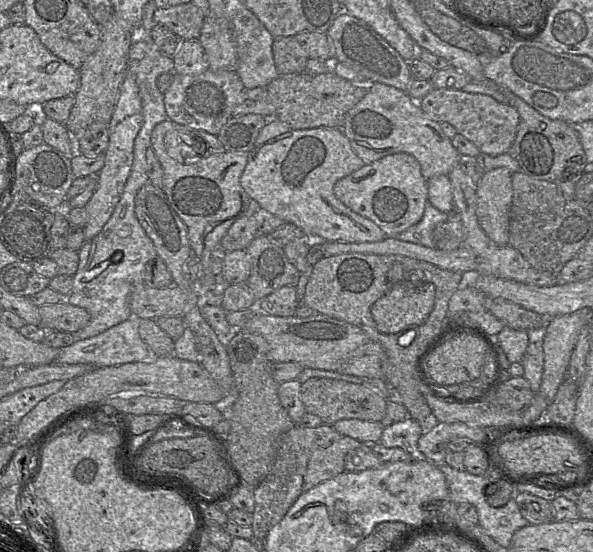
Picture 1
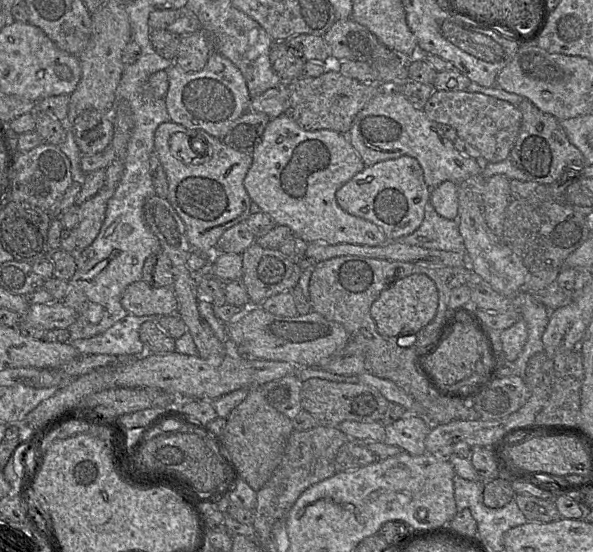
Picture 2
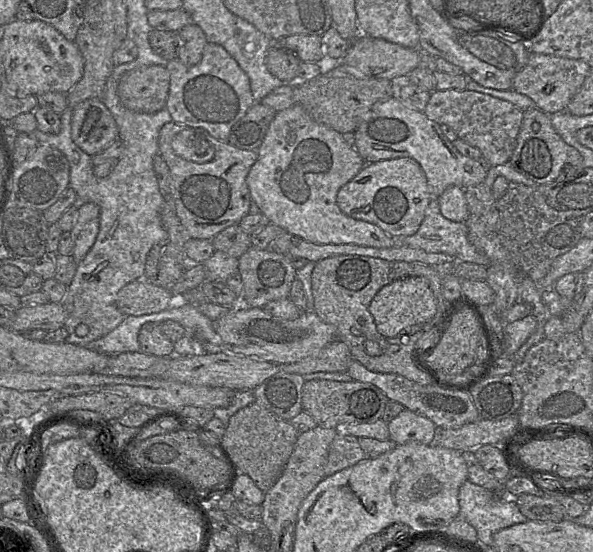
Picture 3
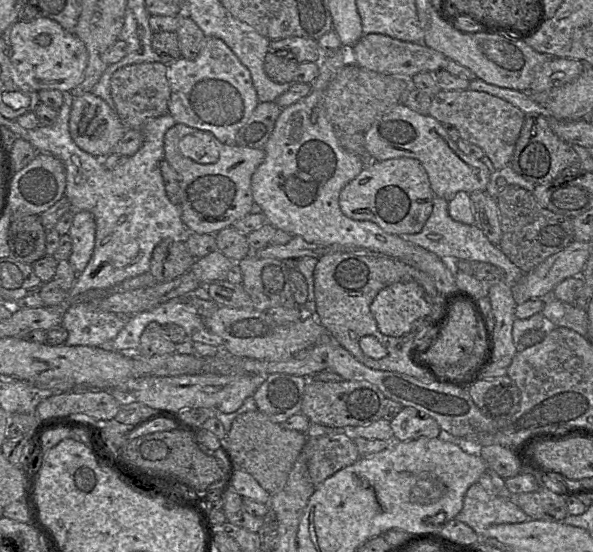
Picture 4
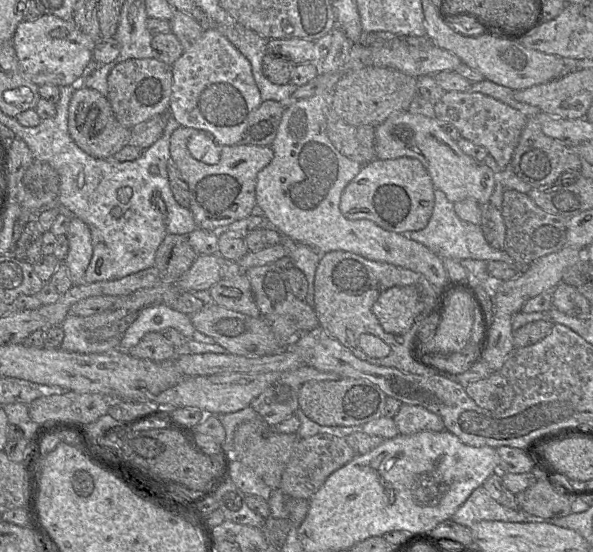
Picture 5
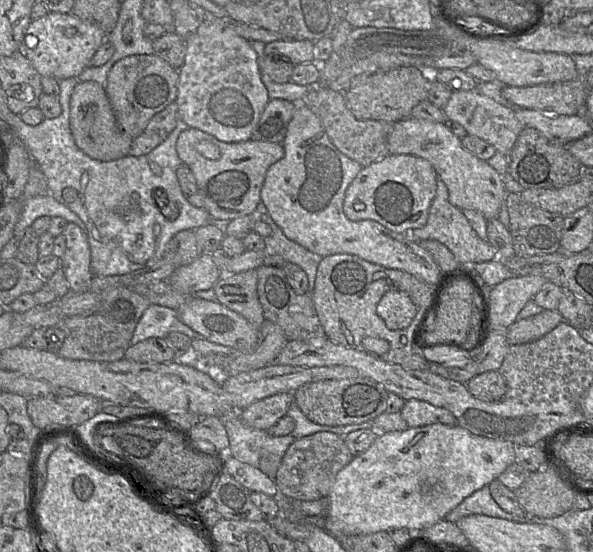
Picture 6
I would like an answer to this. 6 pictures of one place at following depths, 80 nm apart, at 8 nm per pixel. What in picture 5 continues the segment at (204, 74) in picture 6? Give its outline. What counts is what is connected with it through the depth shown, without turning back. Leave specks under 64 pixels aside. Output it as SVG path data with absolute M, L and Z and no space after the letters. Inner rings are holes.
M205 28L198 40L185 50L180 58L172 65L173 83L172 94L169 106L169 116L174 119L183 127L194 128L199 131L206 132L214 138L214 140L220 145L236 145L242 142L243 134L247 128L247 125L252 118L252 114L260 106L261 99L260 91L254 80L252 74L252 68L249 60L216 28Z

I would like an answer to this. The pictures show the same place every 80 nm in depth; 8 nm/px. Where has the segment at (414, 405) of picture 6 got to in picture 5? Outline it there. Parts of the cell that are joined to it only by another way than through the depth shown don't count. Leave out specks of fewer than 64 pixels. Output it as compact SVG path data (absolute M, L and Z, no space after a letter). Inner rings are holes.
M402 404L393 417L399 433L412 435L423 431L442 432L445 430L443 420L436 414L421 406Z

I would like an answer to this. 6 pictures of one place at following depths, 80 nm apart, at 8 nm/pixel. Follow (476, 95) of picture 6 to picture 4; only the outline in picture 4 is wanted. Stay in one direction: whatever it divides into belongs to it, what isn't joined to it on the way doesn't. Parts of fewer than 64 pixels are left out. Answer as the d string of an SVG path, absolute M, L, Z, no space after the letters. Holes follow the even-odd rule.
M440 90L431 99L428 115L441 124L455 127L460 138L480 147L495 170L510 166L516 142L520 136L526 115L511 103L475 90Z

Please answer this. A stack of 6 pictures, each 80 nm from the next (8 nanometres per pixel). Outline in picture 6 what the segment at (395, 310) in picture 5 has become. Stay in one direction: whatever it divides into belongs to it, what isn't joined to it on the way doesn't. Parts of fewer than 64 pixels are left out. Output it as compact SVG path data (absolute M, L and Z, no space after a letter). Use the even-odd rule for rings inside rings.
M390 290L378 302L376 312L389 330L401 330L410 325L417 308L408 294Z

